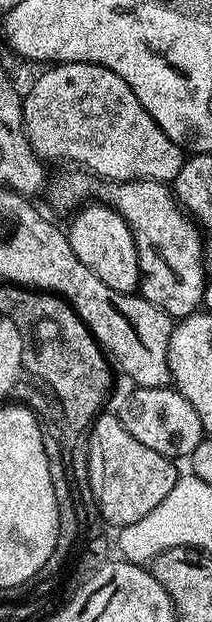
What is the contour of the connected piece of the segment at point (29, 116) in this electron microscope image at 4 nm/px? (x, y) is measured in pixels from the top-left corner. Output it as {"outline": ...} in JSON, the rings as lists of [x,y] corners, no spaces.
{"outline":[[[58,63],[49,66],[32,83],[28,95],[23,96],[24,136],[36,158],[45,164],[77,163],[88,171],[108,179],[112,183],[125,183],[131,179],[149,179],[159,183],[171,184],[178,177],[186,158],[185,152],[177,143],[170,141],[166,133],[142,109],[142,101],[134,97],[134,89],[118,77],[108,67],[97,63]]]}

